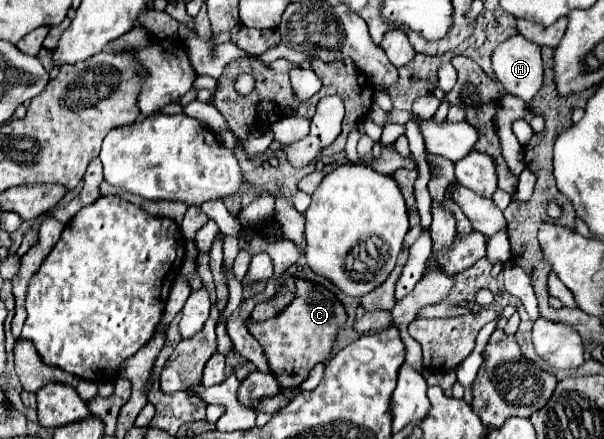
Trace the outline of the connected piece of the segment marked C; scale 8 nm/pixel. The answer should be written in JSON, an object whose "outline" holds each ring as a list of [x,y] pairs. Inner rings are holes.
{"outline":[[[296,279],[296,299],[274,319],[262,323],[250,323],[250,333],[262,345],[272,375],[280,383],[280,387],[298,387],[310,373],[316,363],[324,363],[330,355],[332,343],[336,339],[338,329],[346,321],[346,311],[340,301],[334,299],[328,291],[320,291],[318,285]]]}

